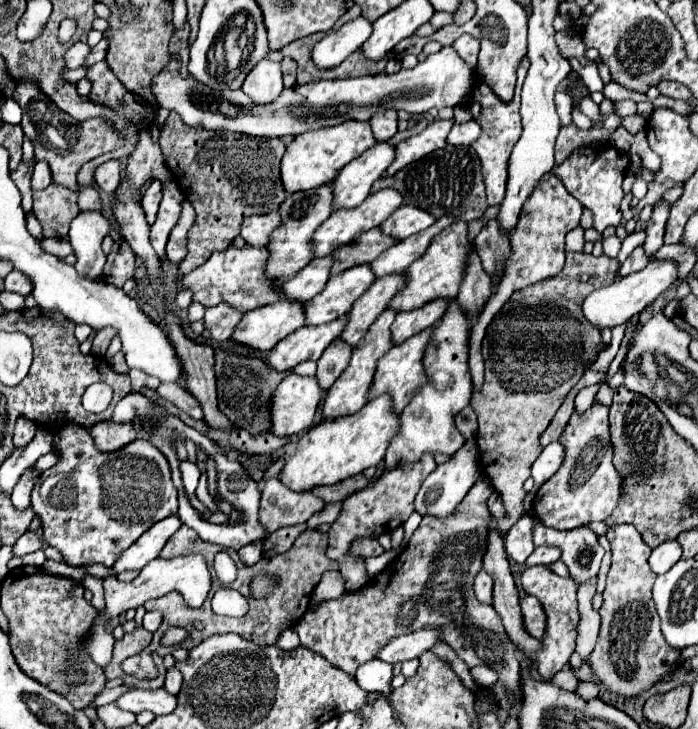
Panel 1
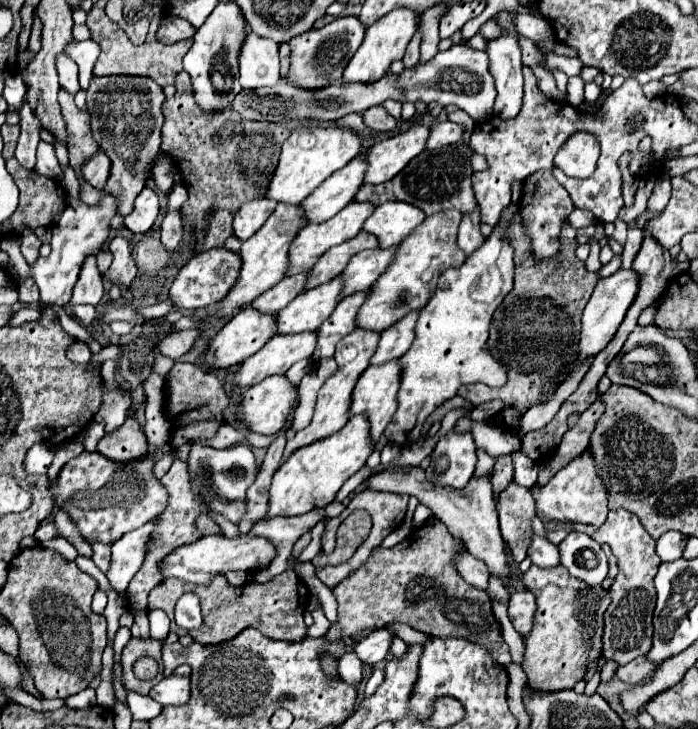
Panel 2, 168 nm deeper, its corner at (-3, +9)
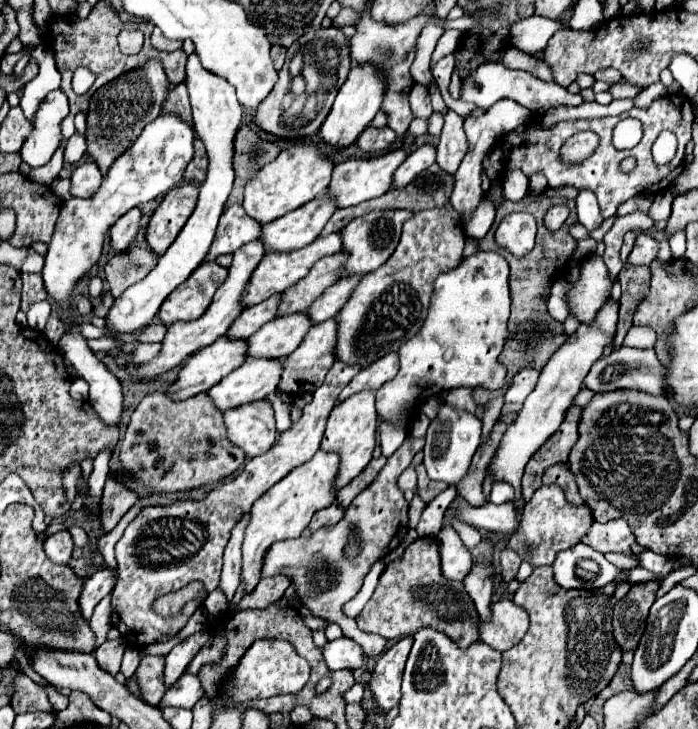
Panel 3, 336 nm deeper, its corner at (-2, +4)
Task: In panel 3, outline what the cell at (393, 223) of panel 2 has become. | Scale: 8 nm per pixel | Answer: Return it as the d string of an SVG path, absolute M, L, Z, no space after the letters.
M375 210L365 214L363 218L351 220L339 234L343 240L343 252L347 254L347 262L343 264L343 270L339 272L339 278L345 276L365 276L373 270L377 270L389 256L395 252L399 236L401 236L401 226L405 220L411 218L409 210Z

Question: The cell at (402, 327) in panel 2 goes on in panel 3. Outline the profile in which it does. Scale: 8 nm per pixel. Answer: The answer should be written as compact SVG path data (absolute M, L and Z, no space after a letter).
M391 352L387 356L383 356L381 360L373 362L369 368L363 368L339 394L337 404L341 404L343 400L347 400L349 396L361 392L361 390L379 390L381 384L393 380L393 376L397 374L399 368L399 356L397 352Z

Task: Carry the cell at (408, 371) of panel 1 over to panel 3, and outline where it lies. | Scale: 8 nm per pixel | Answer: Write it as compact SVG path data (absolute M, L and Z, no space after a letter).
M363 390L359 394L353 394L351 398L347 398L343 404L335 406L327 428L325 428L325 436L321 440L321 448L325 452L335 452L339 454L339 472L337 478L333 482L335 492L343 486L347 486L359 472L363 472L363 468L369 464L373 448L377 442L377 410L375 410L375 392Z

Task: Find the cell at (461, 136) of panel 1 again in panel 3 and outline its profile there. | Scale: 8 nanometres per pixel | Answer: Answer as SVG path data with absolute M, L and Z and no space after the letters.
M429 144L421 146L413 154L409 154L405 158L405 162L393 174L391 188L405 188L407 184L411 184L425 168L429 168L435 162L435 154L437 154L437 150L433 146L429 146Z

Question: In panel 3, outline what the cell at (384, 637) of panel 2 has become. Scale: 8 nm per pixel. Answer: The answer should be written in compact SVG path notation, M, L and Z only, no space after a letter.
M339 638L333 642L325 642L321 646L325 664L331 672L347 668L347 670L357 670L367 658L363 654L363 650L349 638Z

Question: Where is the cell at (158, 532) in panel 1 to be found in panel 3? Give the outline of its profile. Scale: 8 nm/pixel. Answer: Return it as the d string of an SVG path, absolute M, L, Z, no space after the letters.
M101 568L97 572L93 572L85 582L83 582L83 588L81 588L81 614L85 616L85 620L89 622L91 620L91 614L93 614L93 608L99 604L99 600L103 596L107 596L111 592L115 584L115 572L107 570L107 568Z

